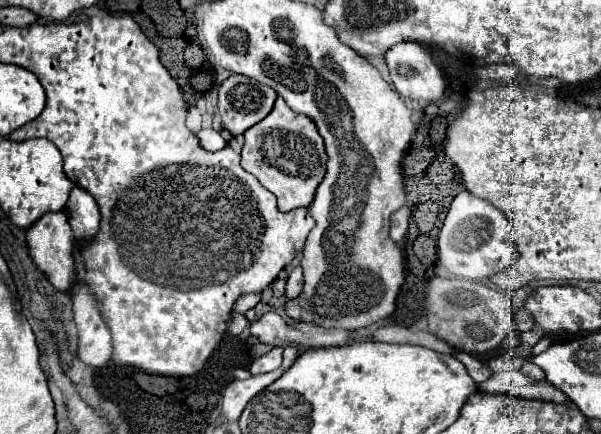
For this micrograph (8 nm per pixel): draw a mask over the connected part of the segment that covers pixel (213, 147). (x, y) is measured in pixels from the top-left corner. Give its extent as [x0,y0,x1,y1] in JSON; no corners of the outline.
[198,129,226,151]

